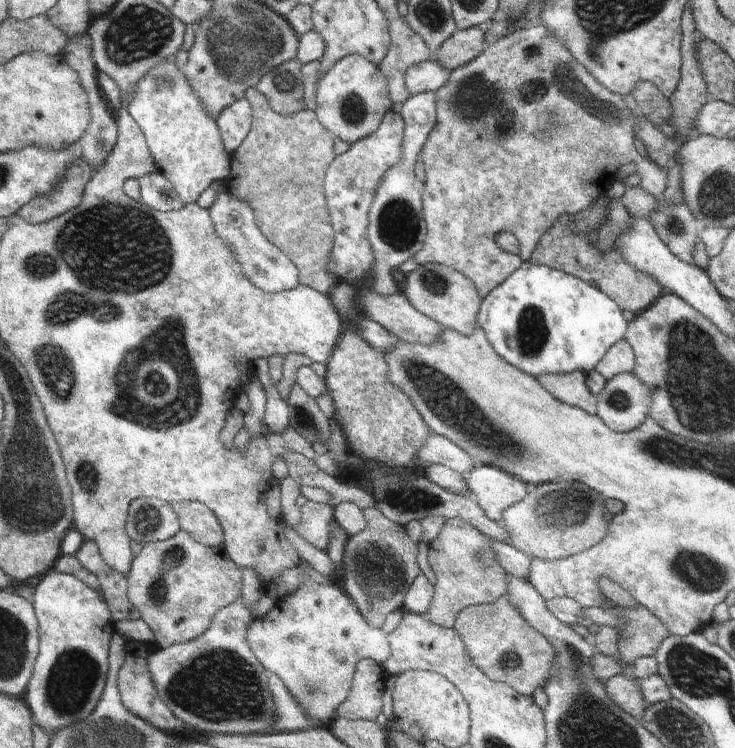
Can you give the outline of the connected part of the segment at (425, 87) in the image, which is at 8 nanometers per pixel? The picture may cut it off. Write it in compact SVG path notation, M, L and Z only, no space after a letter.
M430 58L428 61L410 66L405 75L405 86L411 95L435 92L445 86L451 72L439 61Z

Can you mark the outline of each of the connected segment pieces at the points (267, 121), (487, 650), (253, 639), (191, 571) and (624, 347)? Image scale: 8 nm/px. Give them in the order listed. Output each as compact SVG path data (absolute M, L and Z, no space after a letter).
M254 86L246 90L244 100L250 104L253 113L250 133L240 147L230 154L230 175L224 180L225 186L252 210L256 225L265 238L296 266L299 285L330 296L331 289L338 282L337 277L330 275L326 269L334 247L334 232L324 188L326 170L336 156L332 135L320 125L315 112L307 107L292 115L277 114Z
M505 594L495 602L463 609L456 616L453 630L464 642L466 653L473 664L490 680L506 684L517 694L532 697L537 689L544 689L551 678L555 649L541 633L518 615Z
M304 565L299 568L303 572L303 581L298 591L286 599L276 601L272 611L264 618L253 620L250 628L247 628L247 644L266 670L280 676L280 680L284 682L294 701L305 711L313 726L329 727L336 717L338 706L348 699L356 664L360 660L371 659L383 665L391 656L391 647L384 630L367 624L339 582L333 581L326 586L317 584L306 572Z
M183 531L169 540L146 544L133 558L127 577L128 599L150 628L159 649L201 636L216 612L237 600L242 587L242 569L222 548L202 545Z
M623 339L606 352L595 370L608 381L618 374L632 373L634 368L635 357L632 348Z

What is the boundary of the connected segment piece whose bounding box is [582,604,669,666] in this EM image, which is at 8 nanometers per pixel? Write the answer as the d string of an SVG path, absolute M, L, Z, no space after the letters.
M639 604L638 609L624 609L618 606L610 606L608 609L592 608L592 610L582 610L582 622L610 622L610 627L623 627L624 634L620 634L617 642L619 657L631 666L633 661L639 657L651 657L656 653L660 642L669 636L664 624L651 614L646 608Z

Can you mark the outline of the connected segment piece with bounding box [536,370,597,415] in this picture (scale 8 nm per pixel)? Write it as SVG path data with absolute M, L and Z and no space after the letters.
M575 371L569 374L541 375L537 382L556 400L581 409L588 415L597 414L597 398L585 386L586 373Z

